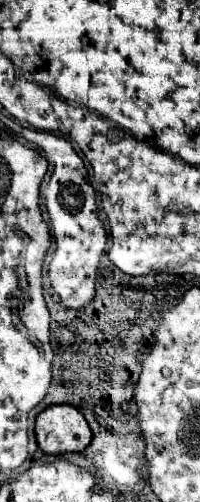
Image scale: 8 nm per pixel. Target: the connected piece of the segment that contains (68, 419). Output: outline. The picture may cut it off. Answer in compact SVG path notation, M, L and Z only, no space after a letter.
M54 404L36 416L36 440L46 454L82 452L92 432L80 410L70 404Z

